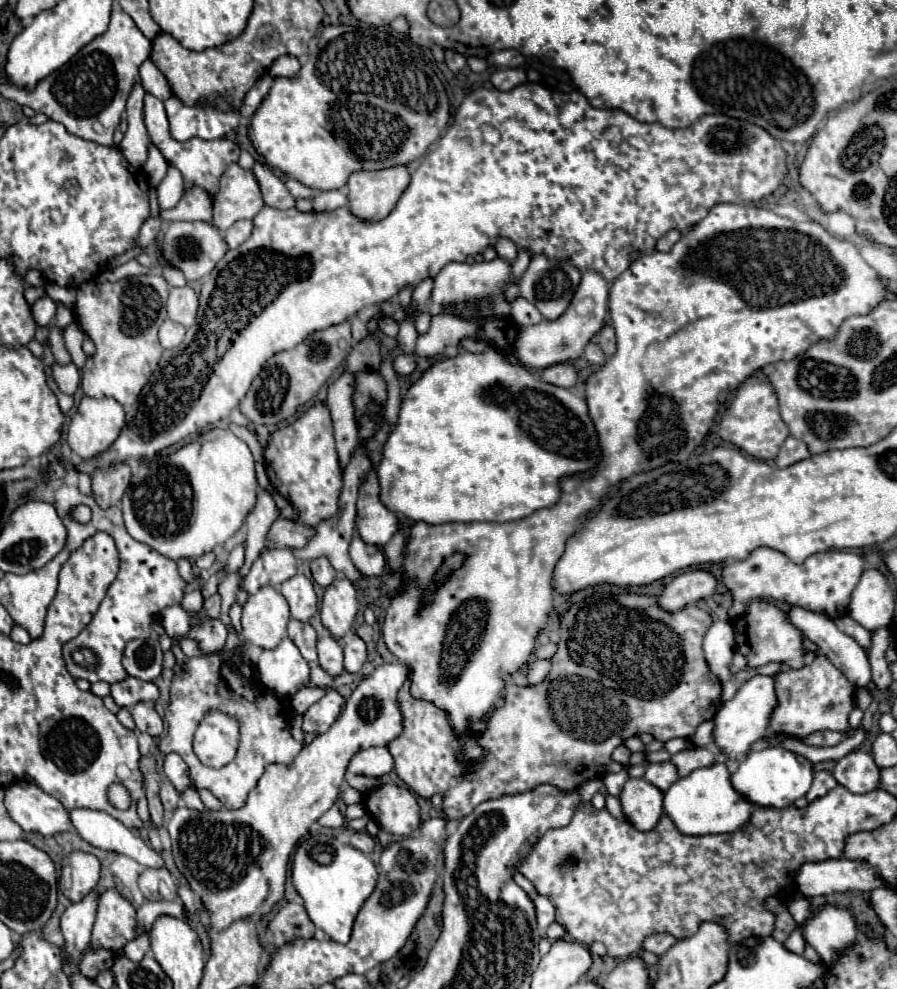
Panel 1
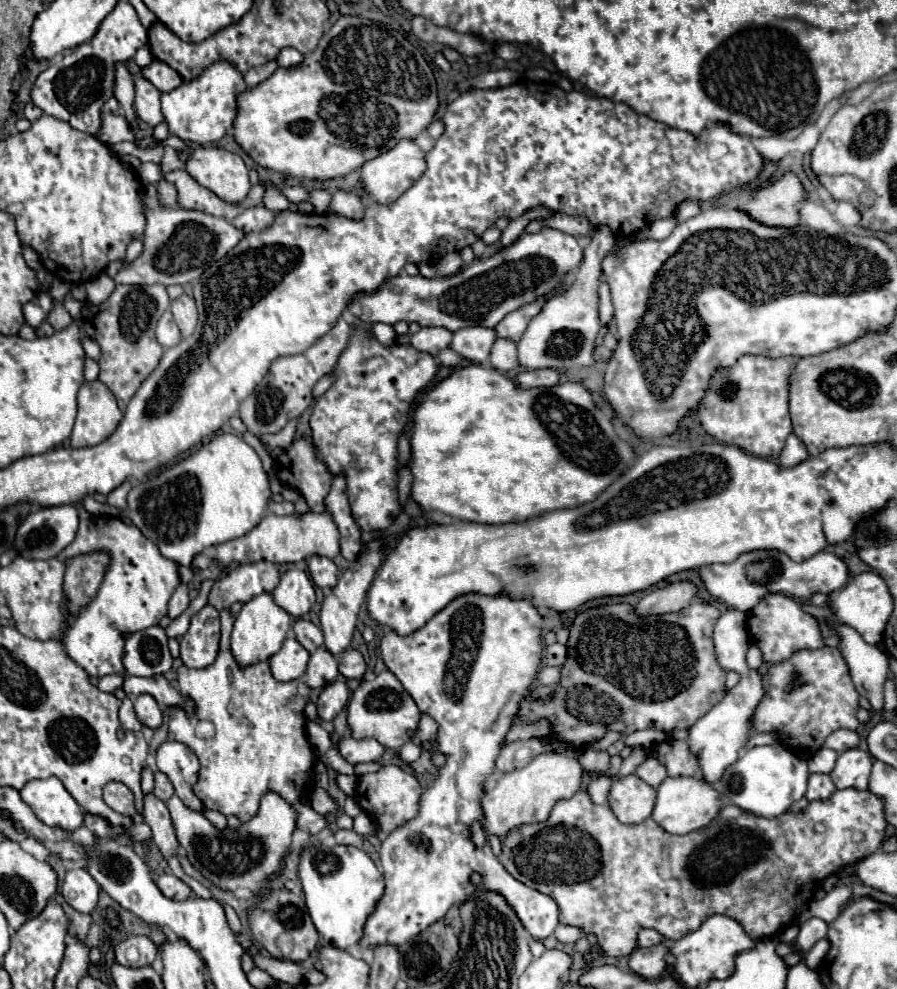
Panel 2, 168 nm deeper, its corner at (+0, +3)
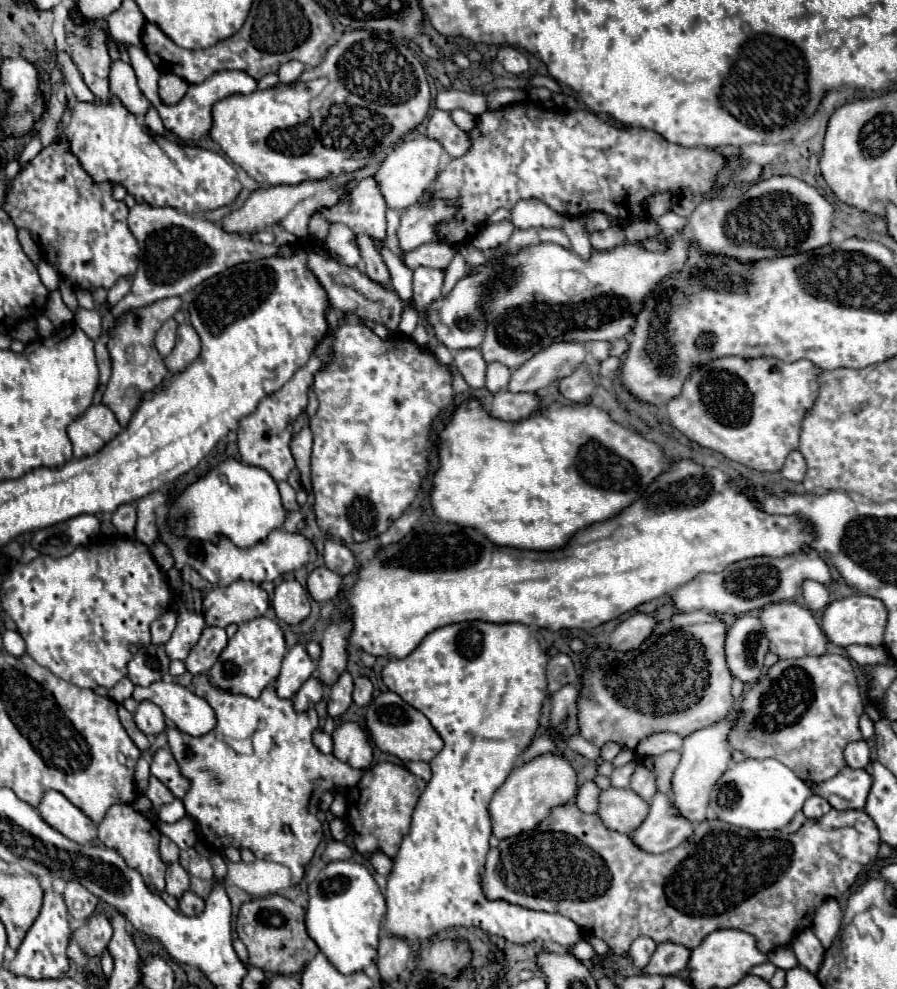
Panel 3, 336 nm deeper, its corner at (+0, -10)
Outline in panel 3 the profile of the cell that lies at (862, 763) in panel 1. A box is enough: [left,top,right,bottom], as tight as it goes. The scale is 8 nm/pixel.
[812,768,872,810]

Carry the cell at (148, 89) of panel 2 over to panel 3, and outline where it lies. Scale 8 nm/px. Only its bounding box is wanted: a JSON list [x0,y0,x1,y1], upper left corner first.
[108,60,150,118]

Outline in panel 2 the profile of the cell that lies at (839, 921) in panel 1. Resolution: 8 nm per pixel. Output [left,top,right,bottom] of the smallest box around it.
[796,917,828,953]

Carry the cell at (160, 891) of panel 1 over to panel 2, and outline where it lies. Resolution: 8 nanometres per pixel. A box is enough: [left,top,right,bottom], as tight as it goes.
[156,873,190,901]

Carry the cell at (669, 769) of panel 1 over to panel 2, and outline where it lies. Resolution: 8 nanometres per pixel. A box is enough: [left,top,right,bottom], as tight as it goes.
[636,757,668,787]

